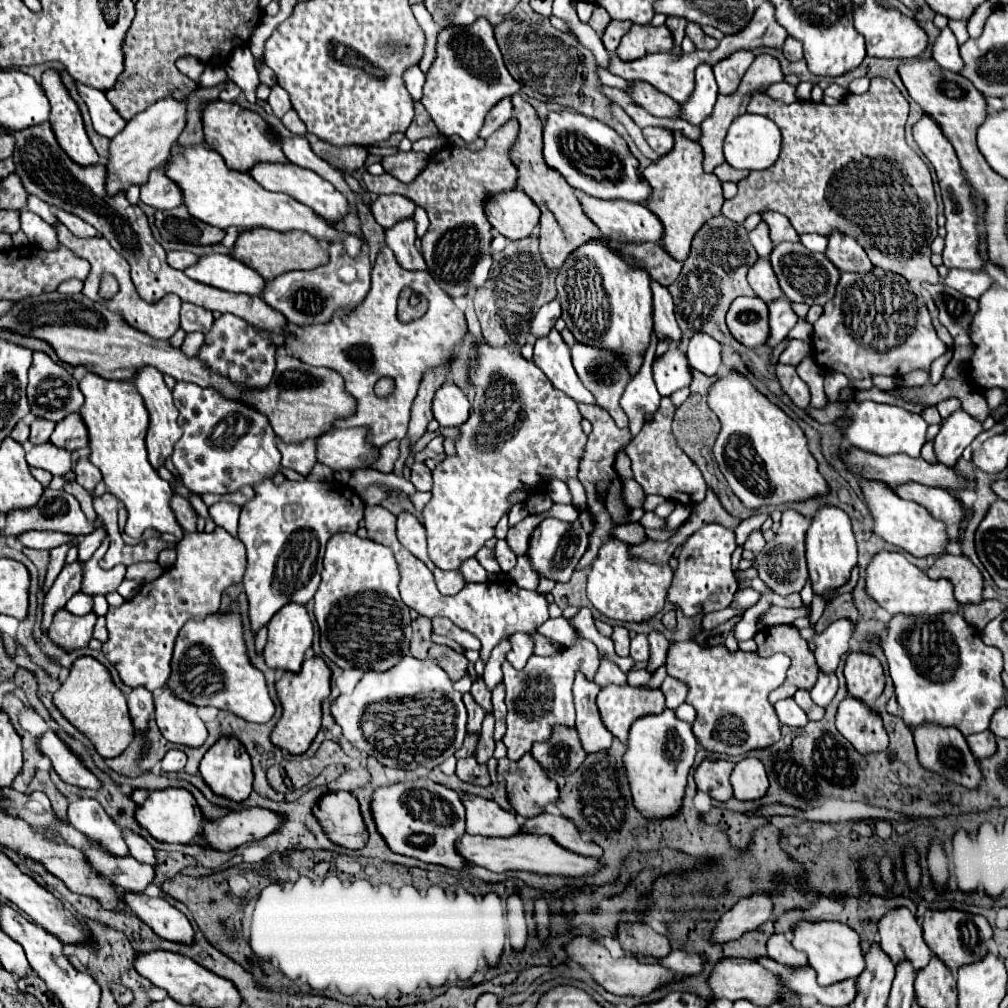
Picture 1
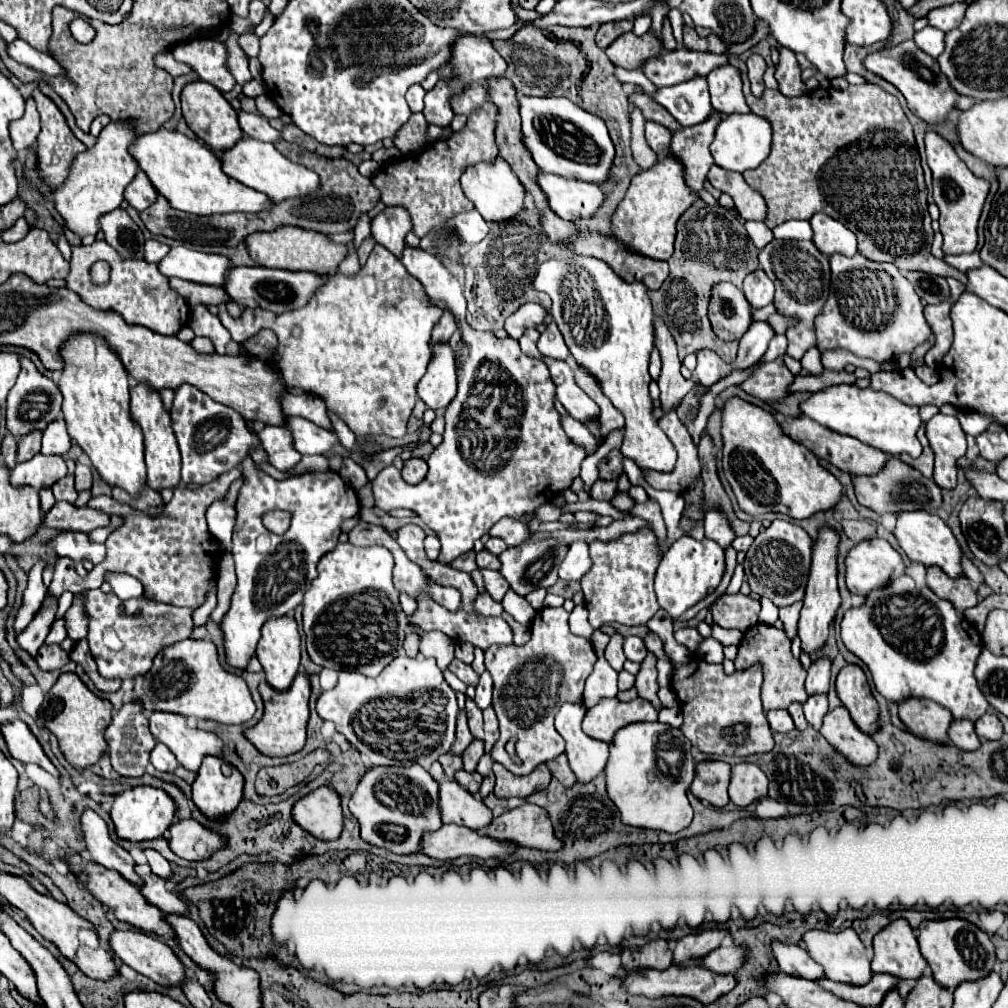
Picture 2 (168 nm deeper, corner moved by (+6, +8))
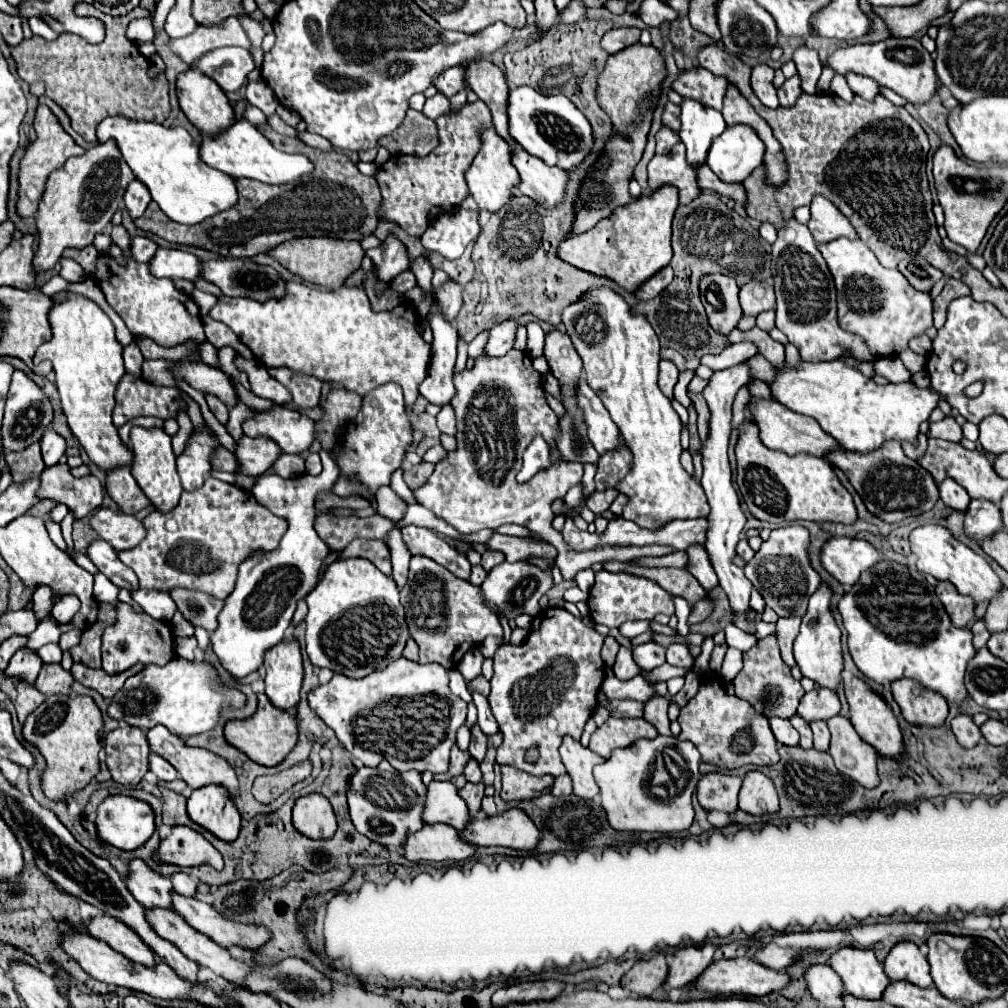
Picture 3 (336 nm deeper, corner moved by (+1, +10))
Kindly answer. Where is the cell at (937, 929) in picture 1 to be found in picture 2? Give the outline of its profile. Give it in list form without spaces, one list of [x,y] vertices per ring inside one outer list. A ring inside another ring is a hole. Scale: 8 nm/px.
[[[964,918],[924,920],[918,926],[918,944],[922,956],[930,966],[932,976],[946,988],[956,988],[958,982],[982,978],[982,974],[994,970],[996,954],[988,934]]]

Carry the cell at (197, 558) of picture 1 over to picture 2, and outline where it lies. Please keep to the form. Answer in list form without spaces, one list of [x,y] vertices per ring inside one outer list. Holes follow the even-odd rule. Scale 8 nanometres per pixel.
[[[88,590],[86,592],[86,612],[90,616],[88,624],[88,642],[92,656],[98,664],[98,672],[104,678],[118,678],[118,680],[132,680],[142,676],[150,670],[154,656],[162,646],[168,642],[186,640],[192,630],[192,612],[194,608],[174,608],[170,604],[156,602],[146,594],[122,602],[114,592],[106,594],[102,590]],[[118,606],[126,606],[126,614],[122,616]]]

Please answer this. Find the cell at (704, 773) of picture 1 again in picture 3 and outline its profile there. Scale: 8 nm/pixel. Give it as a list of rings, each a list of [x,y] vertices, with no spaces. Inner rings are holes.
[[[723,772],[705,774],[697,784],[697,800],[705,810],[719,810],[733,814],[737,810],[737,794],[741,778]]]

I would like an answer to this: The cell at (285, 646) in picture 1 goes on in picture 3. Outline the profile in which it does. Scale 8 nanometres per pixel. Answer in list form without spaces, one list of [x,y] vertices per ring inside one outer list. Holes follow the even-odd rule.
[[[297,640],[271,648],[265,656],[265,694],[279,710],[291,710],[299,702],[303,682],[303,658]]]

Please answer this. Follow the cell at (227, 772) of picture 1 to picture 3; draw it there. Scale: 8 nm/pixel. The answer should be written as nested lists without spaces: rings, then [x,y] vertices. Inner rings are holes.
[[[223,788],[193,790],[187,800],[187,816],[223,842],[233,842],[239,836],[241,814]]]

